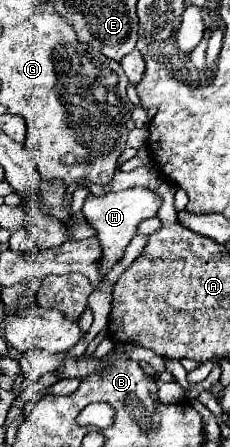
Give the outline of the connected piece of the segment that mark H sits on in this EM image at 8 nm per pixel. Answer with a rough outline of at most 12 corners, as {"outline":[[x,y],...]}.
{"outline":[[148,188],[88,196],[82,214],[106,276],[160,198]]}

